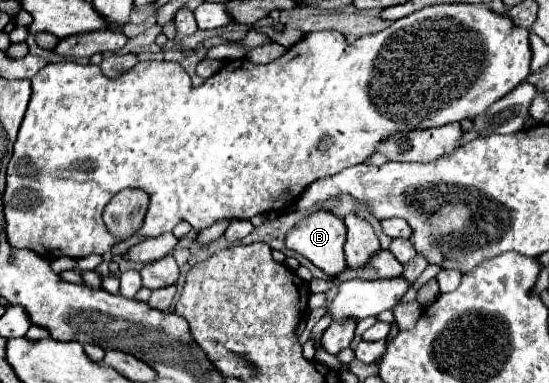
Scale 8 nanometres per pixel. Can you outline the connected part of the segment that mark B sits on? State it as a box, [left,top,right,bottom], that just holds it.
[287,211,345,277]

